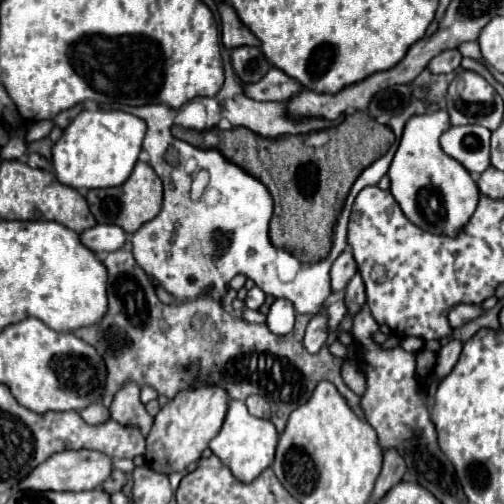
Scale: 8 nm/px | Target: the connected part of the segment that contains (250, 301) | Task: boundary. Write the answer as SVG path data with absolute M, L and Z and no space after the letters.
M259 287L249 289L249 293L247 293L247 297L245 297L245 305L247 305L249 309L259 309L259 307L263 305L263 301L265 301L265 293L263 293Z

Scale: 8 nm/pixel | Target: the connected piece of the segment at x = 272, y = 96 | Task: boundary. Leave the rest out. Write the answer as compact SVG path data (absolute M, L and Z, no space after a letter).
M275 67L259 83L245 85L245 93L257 101L285 101L297 95L297 91L303 91L301 83Z

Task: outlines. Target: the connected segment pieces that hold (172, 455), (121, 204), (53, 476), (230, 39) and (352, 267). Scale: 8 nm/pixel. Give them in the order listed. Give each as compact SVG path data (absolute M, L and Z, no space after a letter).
M201 387L191 391L181 391L171 399L155 417L155 423L147 435L147 451L145 461L157 473L177 473L185 471L191 463L195 463L201 453L207 449L209 441L219 433L225 413L227 413L229 397L219 387Z
M139 161L135 165L133 173L129 175L129 179L121 187L89 189L85 197L87 197L89 209L91 209L91 213L93 213L93 217L95 217L97 223L119 225L125 233L135 233L143 223L151 221L161 211L163 185L161 185L161 179L157 177L157 173L151 169L151 165Z
M61 451L49 457L45 463L41 463L33 473L21 483L21 489L33 489L33 491L85 491L85 489L97 489L105 479L109 479L113 471L113 459L99 451Z
M219 3L219 13L223 21L223 45L225 47L233 49L241 45L253 45L253 47L261 45L259 39L241 23L239 15L229 3Z
M349 247L335 259L333 269L331 269L331 287L333 293L339 293L341 289L347 287L349 279L357 273L357 263L353 259L353 253L349 251Z

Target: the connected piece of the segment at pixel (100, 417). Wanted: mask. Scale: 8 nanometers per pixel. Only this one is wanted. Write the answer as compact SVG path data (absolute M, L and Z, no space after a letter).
M97 401L97 403L91 403L89 407L81 409L81 417L91 425L99 425L99 423L107 421L111 415L109 415L109 409Z

